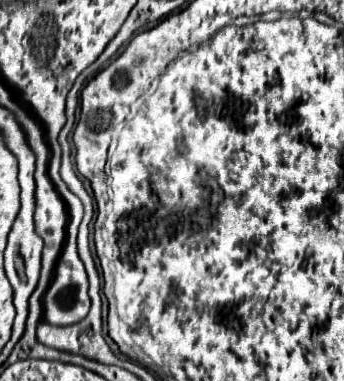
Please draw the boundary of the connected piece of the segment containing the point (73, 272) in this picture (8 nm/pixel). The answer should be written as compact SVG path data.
M64 252L58 260L54 280L48 292L44 294L44 316L54 326L70 326L86 318L88 310L90 310L90 296L88 296L88 278L84 264L76 252Z

